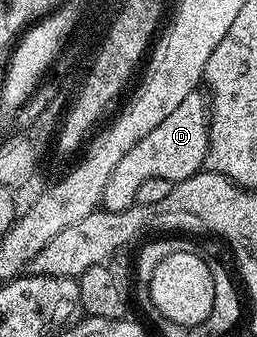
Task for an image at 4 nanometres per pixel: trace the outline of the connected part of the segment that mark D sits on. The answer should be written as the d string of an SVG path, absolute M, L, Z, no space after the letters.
M198 89L187 93L187 101L179 105L165 120L131 153L125 154L123 161L115 165L115 173L111 173L111 181L105 190L104 210L122 211L135 202L139 193L139 185L143 181L151 181L151 177L163 177L173 184L181 183L187 177L206 166L209 157L209 129L211 124L211 103L204 90Z

